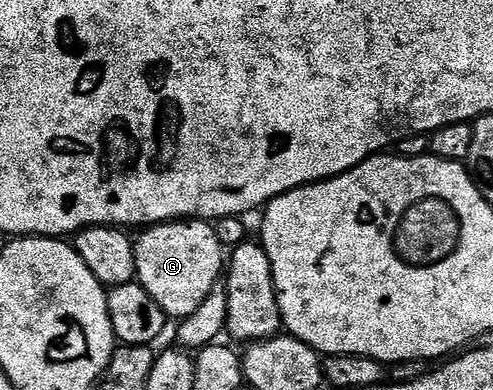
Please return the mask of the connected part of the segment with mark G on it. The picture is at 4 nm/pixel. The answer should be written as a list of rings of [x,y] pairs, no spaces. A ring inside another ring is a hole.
[[[196,219],[167,221],[163,225],[148,226],[142,233],[145,234],[136,238],[133,247],[137,264],[136,280],[149,292],[151,299],[159,303],[166,318],[184,319],[195,315],[195,311],[203,304],[203,299],[207,299],[207,295],[211,295],[213,288],[222,280],[227,265],[226,250],[219,243],[212,224]]]

